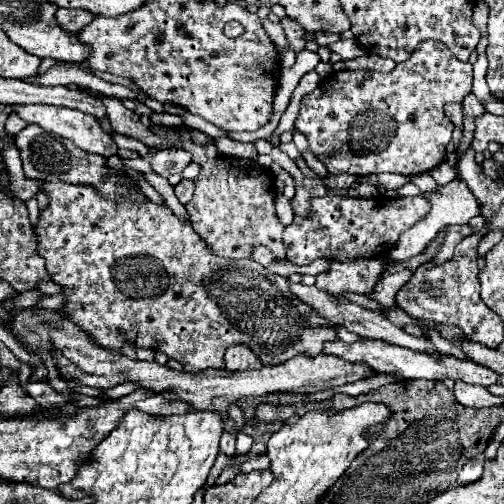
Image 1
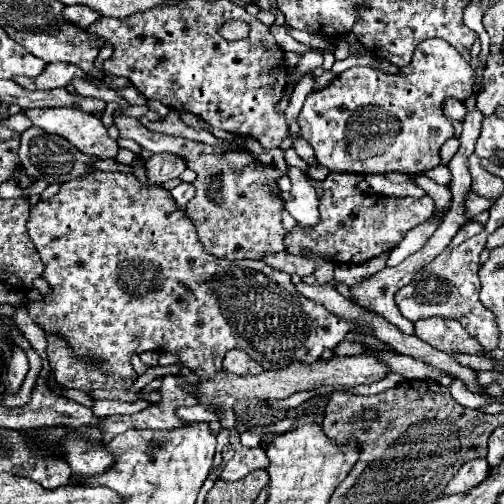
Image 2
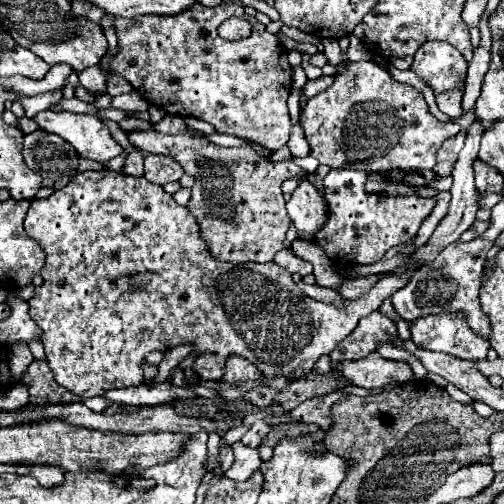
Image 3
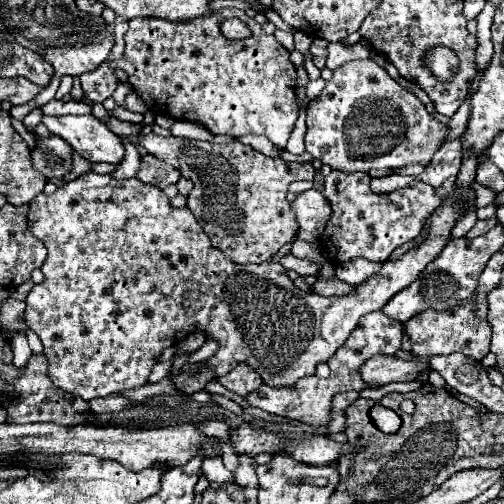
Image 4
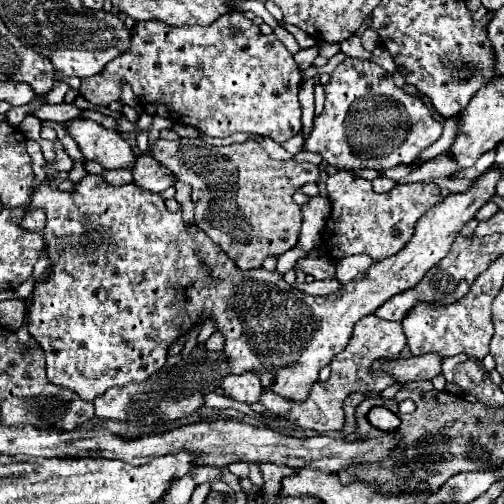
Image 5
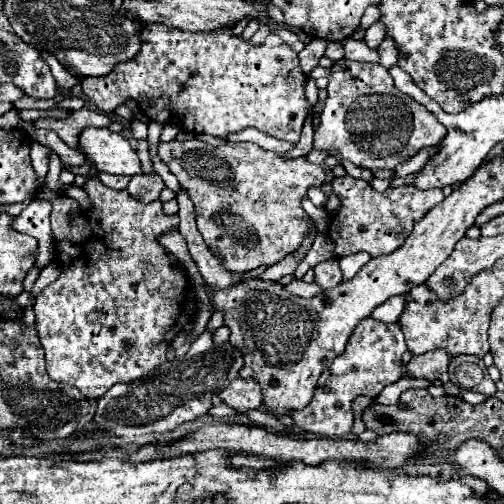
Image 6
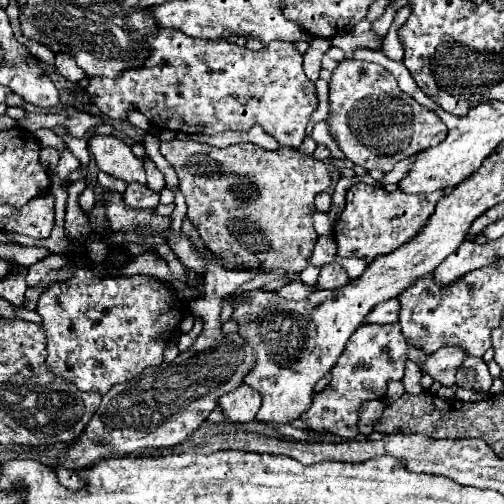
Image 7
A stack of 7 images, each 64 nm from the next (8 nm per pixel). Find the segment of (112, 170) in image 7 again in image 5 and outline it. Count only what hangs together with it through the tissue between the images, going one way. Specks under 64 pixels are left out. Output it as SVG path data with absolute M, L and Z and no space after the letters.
M72 118L64 122L64 128L78 142L86 160L94 160L106 170L126 168L136 160L128 142L118 132L108 130L90 118Z

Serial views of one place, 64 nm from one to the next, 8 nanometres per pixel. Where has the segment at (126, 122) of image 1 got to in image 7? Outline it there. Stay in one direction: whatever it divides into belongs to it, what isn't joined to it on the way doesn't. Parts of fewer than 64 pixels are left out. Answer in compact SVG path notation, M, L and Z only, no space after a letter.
M172 140L160 144L160 154L178 174L190 220L196 224L206 246L212 248L212 254L226 262L226 268L286 268L290 272L302 272L308 266L308 258L318 238L312 226L314 196L324 192L330 184L330 170L324 162L298 154L292 148L266 152L256 144L246 142L216 148L196 140Z

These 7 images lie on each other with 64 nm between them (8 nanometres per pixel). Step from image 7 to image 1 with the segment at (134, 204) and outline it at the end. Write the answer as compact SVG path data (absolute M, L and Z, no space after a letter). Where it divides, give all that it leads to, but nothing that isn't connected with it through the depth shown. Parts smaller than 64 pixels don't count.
M164 148L152 158L152 170L160 176L170 176L182 172L190 164L190 154L184 148Z

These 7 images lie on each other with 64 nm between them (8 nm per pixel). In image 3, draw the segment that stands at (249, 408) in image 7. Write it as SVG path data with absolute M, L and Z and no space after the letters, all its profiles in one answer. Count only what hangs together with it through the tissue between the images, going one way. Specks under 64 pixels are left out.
M238 354L228 356L224 376L222 376L224 382L236 384L240 380L260 380L260 378L262 378L262 372L252 362L248 362L244 356L238 356Z

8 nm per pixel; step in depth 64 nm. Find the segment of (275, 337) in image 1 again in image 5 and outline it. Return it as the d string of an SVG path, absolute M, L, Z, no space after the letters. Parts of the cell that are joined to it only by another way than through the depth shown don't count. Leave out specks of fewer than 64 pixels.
M492 164L488 172L476 180L474 188L462 194L450 194L440 204L432 206L426 216L420 218L420 224L416 224L412 240L398 254L374 262L368 272L344 284L340 296L330 298L310 296L298 288L294 290L278 270L266 270L262 266L240 270L234 260L204 236L204 230L194 222L186 224L182 212L170 212L160 194L148 192L134 182L112 186L102 176L86 174L74 184L72 192L42 184L32 196L30 208L42 208L46 214L42 238L50 260L50 276L46 282L36 284L32 292L32 304L26 314L28 332L40 342L46 354L48 380L76 392L84 402L92 402L110 388L148 380L164 366L164 356L172 342L200 322L214 320L214 328L226 338L224 354L230 372L256 372L266 390L290 400L306 400L310 386L318 380L320 368L330 364L348 344L354 324L362 316L374 314L394 294L416 286L424 272L448 254L458 230L474 218L476 210L486 204L492 194L496 194L494 186L500 176L500 168Z

